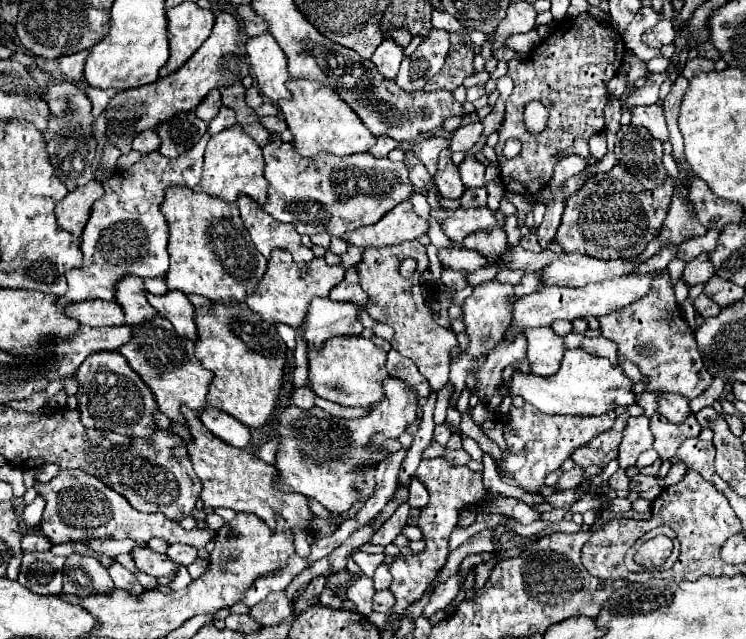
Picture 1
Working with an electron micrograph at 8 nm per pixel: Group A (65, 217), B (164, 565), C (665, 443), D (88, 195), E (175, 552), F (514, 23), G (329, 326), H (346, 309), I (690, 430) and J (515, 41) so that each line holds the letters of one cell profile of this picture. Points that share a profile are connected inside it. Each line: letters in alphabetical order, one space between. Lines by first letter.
A D
B
C I
E
F
G H
J

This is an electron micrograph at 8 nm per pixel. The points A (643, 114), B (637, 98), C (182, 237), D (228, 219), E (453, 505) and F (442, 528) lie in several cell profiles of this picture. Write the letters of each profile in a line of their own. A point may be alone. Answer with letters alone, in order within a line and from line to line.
A
B
C D
E F

